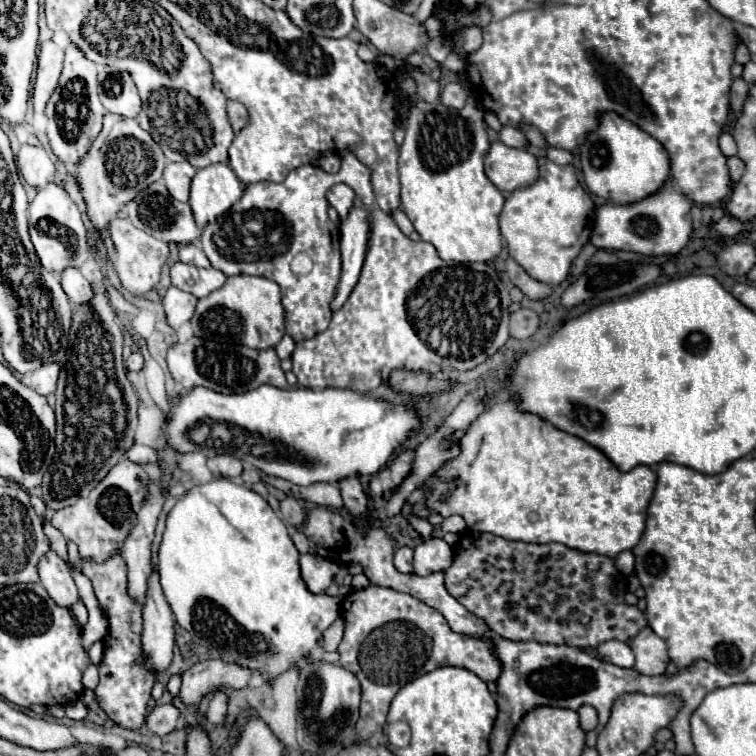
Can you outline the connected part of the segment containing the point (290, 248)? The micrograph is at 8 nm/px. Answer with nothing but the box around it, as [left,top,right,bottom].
[201,152,373,340]

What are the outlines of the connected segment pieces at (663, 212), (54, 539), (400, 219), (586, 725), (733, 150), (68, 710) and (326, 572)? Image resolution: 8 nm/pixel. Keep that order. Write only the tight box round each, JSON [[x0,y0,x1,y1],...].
[[589,180,693,256],[43,519,67,560],[393,210,413,234],[579,706,597,732],[719,134,737,156],[65,700,89,720],[299,554,339,594]]

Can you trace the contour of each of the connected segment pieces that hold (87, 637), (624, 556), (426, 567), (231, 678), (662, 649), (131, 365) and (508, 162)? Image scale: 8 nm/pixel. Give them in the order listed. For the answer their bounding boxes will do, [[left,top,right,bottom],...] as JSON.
[[71,568,109,652],[613,550,633,576],[413,538,453,576],[179,658,253,704],[629,626,669,676],[125,352,143,372],[485,142,537,192]]

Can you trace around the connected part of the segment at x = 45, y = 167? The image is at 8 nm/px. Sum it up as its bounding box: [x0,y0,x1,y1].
[17,144,55,188]

